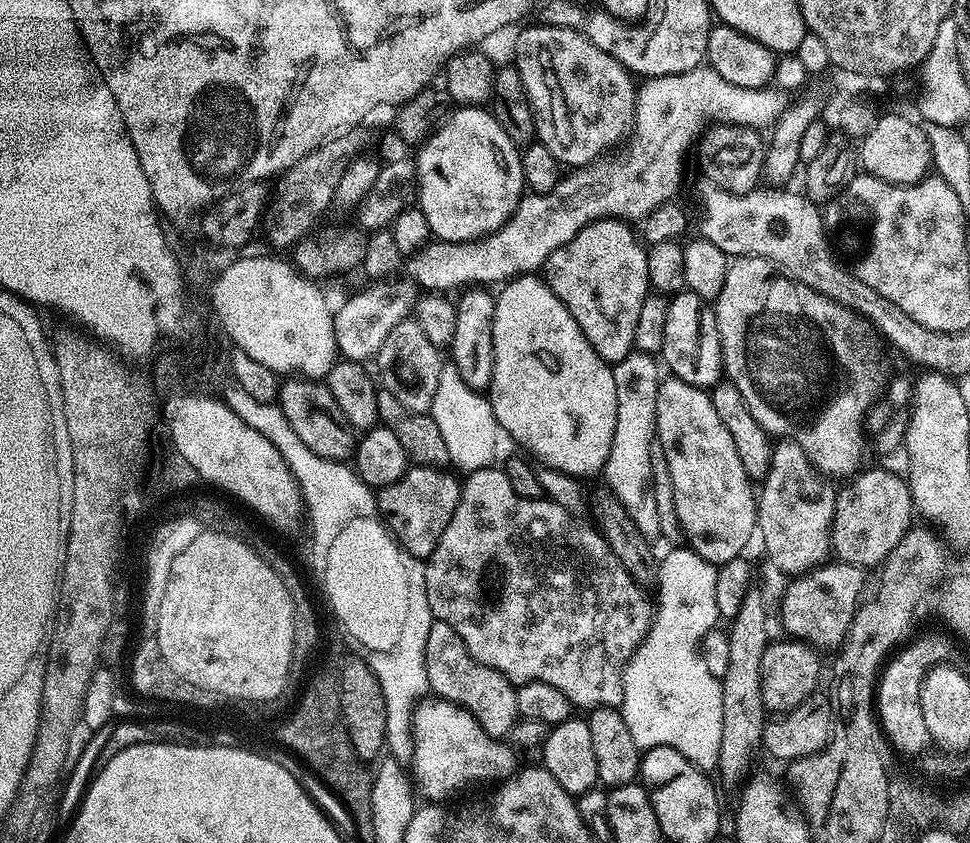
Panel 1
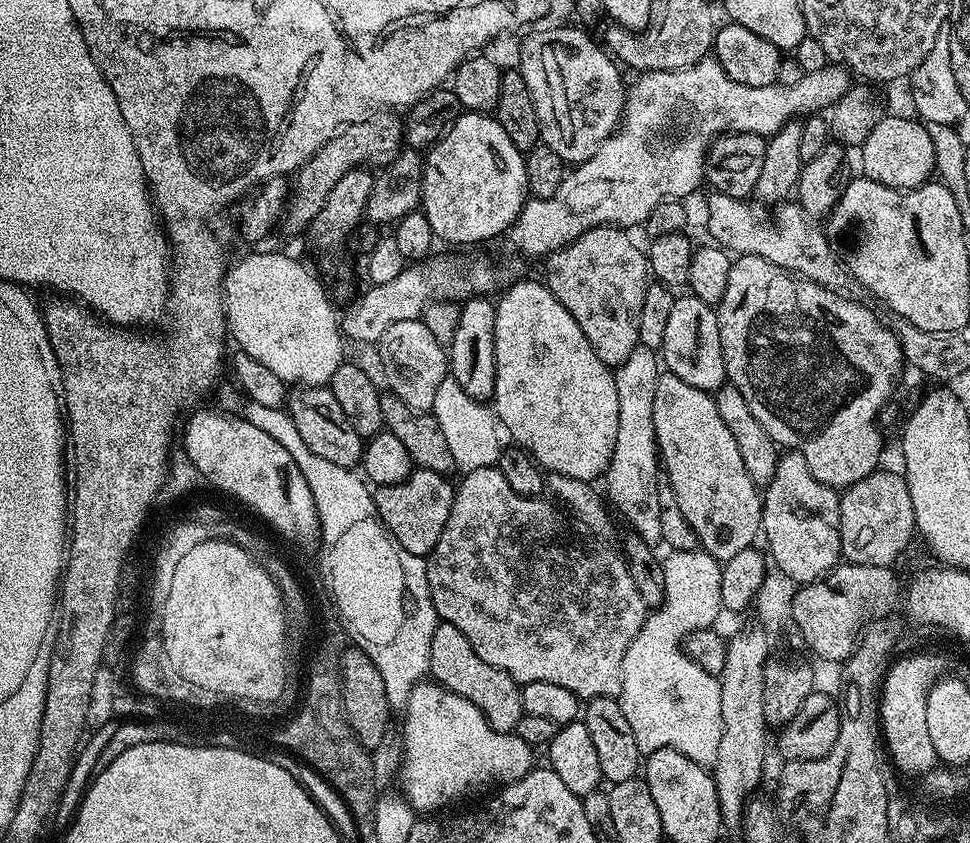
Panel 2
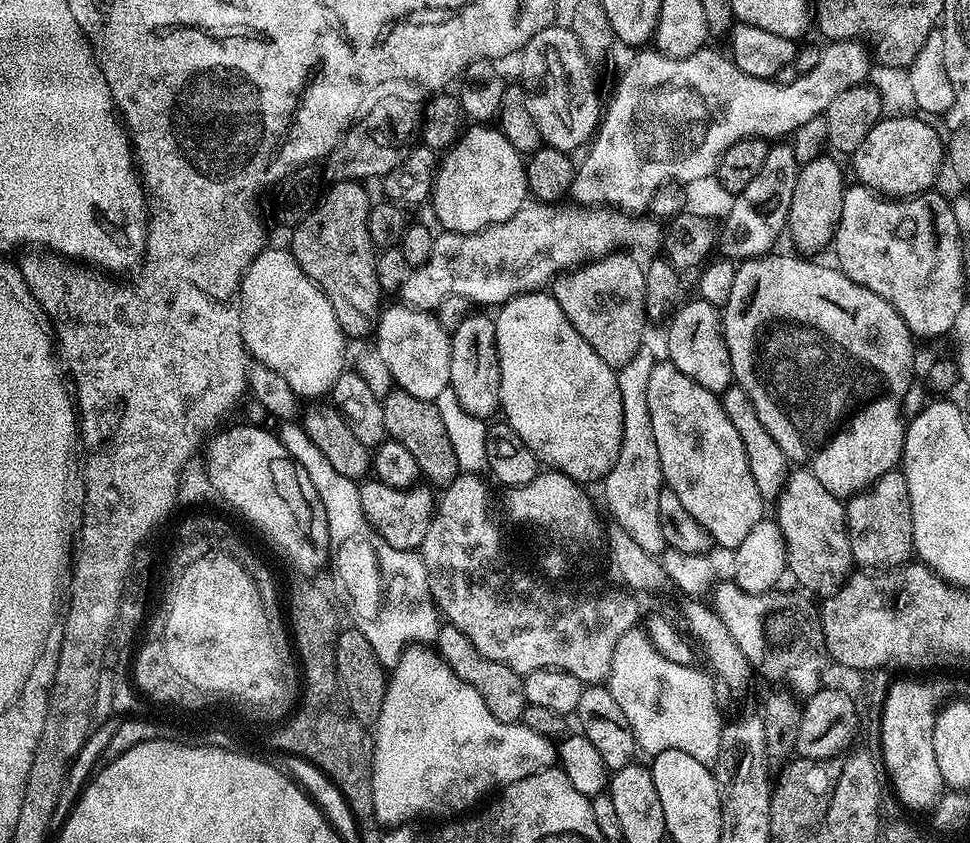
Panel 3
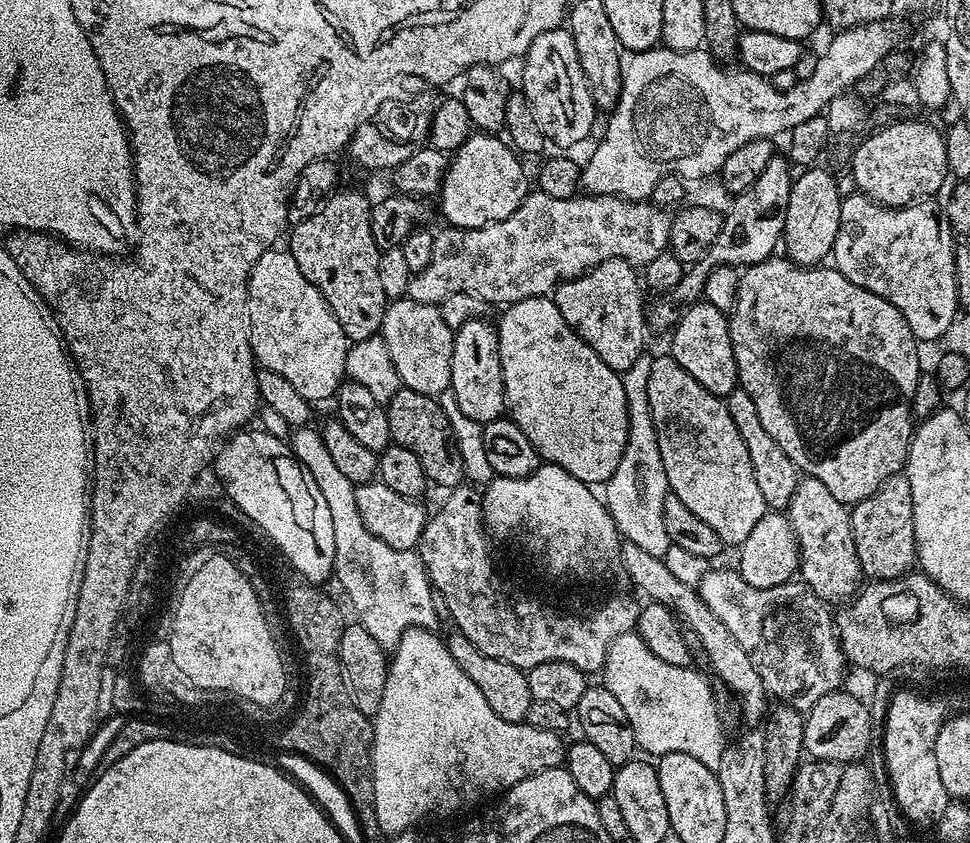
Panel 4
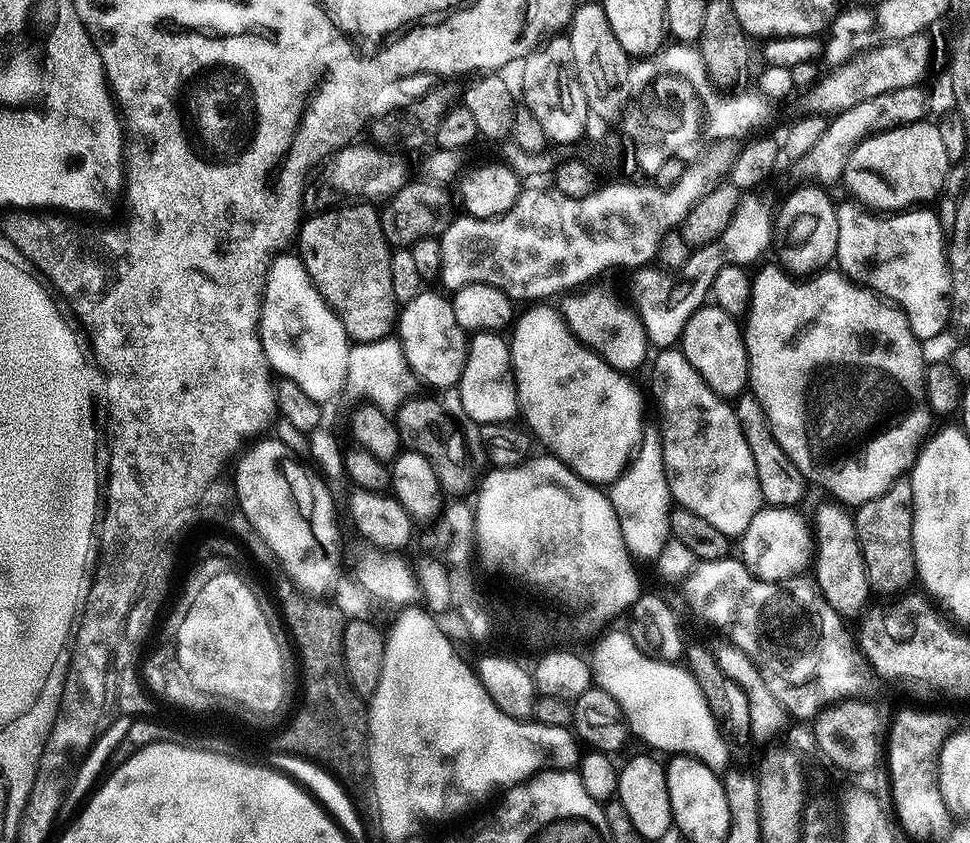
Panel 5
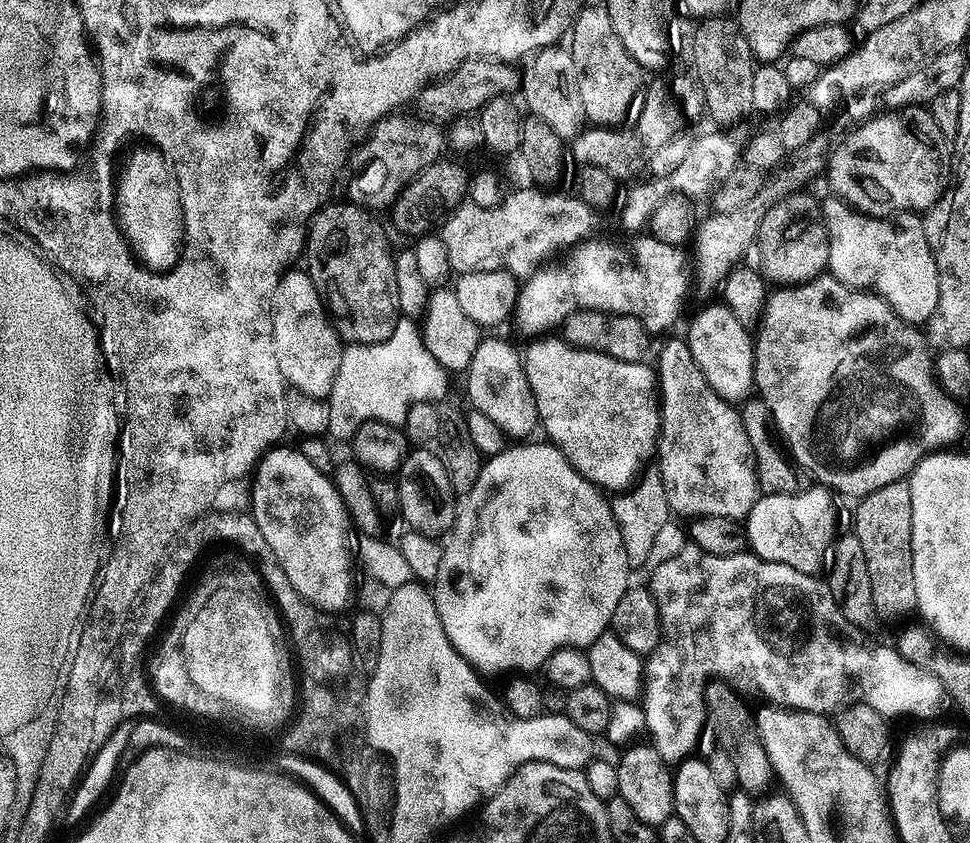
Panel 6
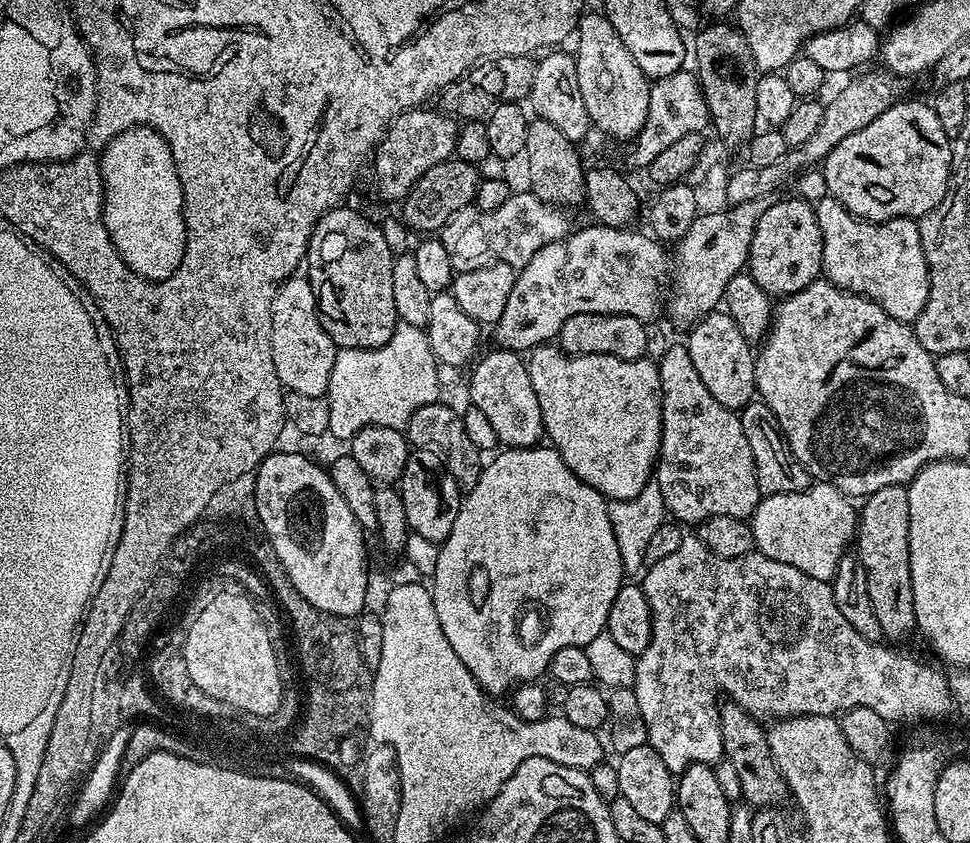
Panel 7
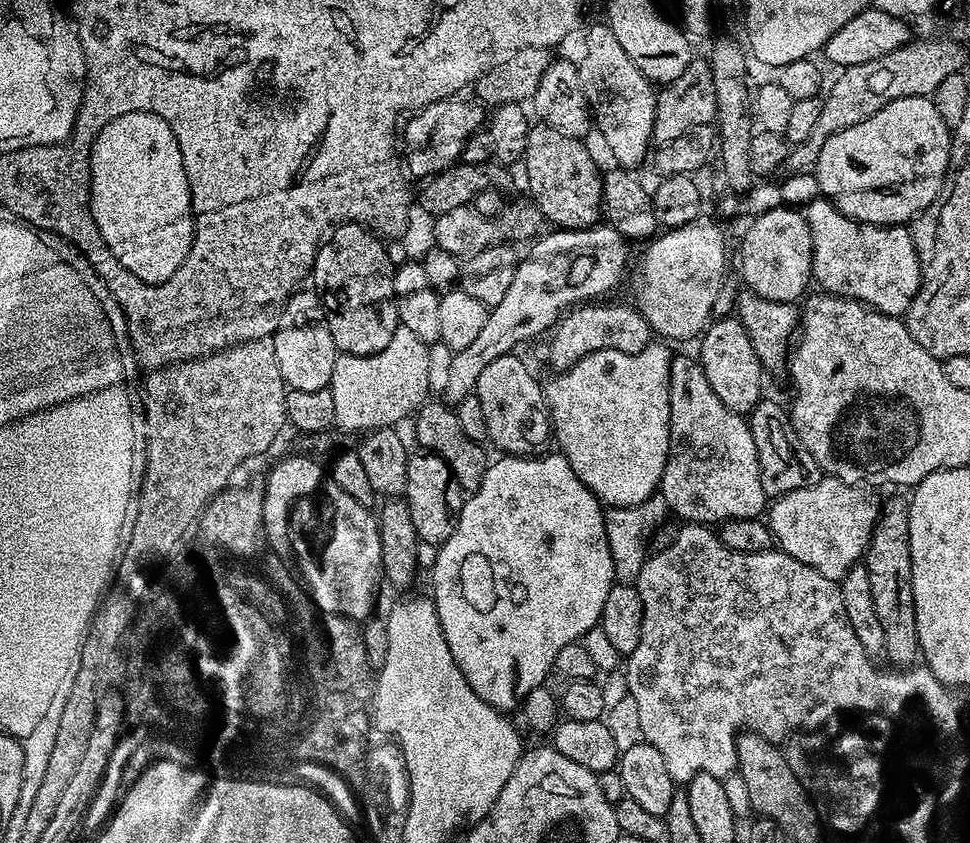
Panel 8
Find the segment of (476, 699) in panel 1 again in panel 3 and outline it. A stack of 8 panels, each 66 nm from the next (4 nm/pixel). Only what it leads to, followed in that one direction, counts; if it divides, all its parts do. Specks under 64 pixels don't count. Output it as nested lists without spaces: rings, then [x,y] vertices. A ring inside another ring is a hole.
[[[447,622],[439,625],[434,639],[434,648],[440,659],[448,664],[459,680],[464,680],[474,690],[478,690],[478,694],[482,694],[482,702],[486,702],[486,710],[490,710],[490,714],[494,714],[498,722],[515,724],[519,721],[526,703],[523,676],[510,670],[510,666],[502,666],[502,662],[490,662],[490,658],[482,658],[482,654],[474,650],[470,638],[466,638],[462,630]]]

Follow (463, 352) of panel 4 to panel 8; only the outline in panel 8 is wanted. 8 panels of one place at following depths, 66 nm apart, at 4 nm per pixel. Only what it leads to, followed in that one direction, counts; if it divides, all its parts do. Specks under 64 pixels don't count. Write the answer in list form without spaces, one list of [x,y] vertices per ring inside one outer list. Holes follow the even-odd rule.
[[[509,354],[500,358],[495,358],[482,374],[479,375],[474,395],[478,402],[482,402],[482,414],[486,417],[486,430],[488,440],[496,443],[501,453],[510,456],[530,456],[535,457],[543,453],[544,448],[550,444],[550,437],[553,435],[552,418],[548,414],[548,401],[544,398],[544,390],[541,381],[536,381],[532,377],[532,372],[519,360],[516,354]]]

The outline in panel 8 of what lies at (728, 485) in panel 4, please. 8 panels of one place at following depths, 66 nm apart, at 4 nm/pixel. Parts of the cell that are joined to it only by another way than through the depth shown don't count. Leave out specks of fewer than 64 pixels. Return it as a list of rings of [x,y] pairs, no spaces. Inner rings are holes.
[[[676,354],[672,358],[670,446],[658,492],[667,502],[668,511],[673,517],[681,516],[681,521],[693,524],[716,526],[725,520],[756,518],[766,508],[766,497],[758,470],[758,450],[754,450],[754,438],[750,434],[748,421],[741,413],[726,407],[722,398],[718,398],[714,390],[710,390],[710,382],[706,382],[706,374],[695,355]]]

